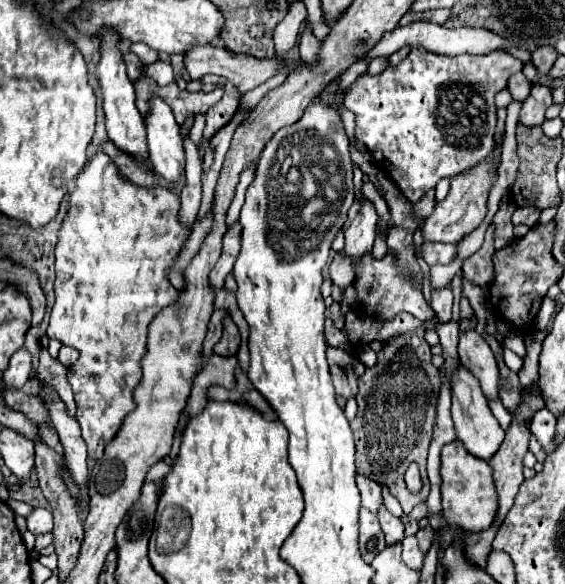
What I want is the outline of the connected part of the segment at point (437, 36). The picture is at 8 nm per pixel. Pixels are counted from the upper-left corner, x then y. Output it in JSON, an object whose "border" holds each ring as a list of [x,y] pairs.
{"border":[[[413,22],[409,26],[399,26],[393,32],[385,34],[373,48],[371,52],[367,52],[365,60],[373,60],[377,56],[391,56],[393,52],[397,52],[403,46],[425,46],[429,52],[435,54],[447,54],[447,56],[457,56],[457,54],[489,54],[493,50],[501,50],[507,48],[509,54],[515,54],[521,62],[527,62],[531,58],[529,52],[517,50],[515,46],[511,46],[505,38],[495,36],[493,32],[487,32],[483,28],[445,28],[439,24],[427,24],[427,22]]]}

